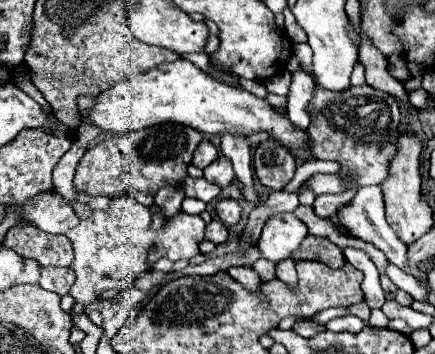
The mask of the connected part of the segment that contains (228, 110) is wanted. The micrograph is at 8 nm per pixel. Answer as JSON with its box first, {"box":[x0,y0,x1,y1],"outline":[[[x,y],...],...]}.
{"box":[87,58,313,160],"outline":[[[181,58],[171,64],[159,64],[143,74],[129,76],[127,80],[121,80],[103,90],[95,96],[95,104],[89,110],[87,120],[103,132],[117,134],[141,130],[163,122],[179,122],[199,130],[201,134],[239,132],[249,136],[253,132],[265,130],[273,140],[281,140],[283,146],[289,148],[297,158],[307,156],[309,160],[313,160],[307,148],[307,132],[297,130],[287,116],[277,114],[263,98],[257,98],[243,88],[233,88],[217,82],[201,72],[195,64]]]}

